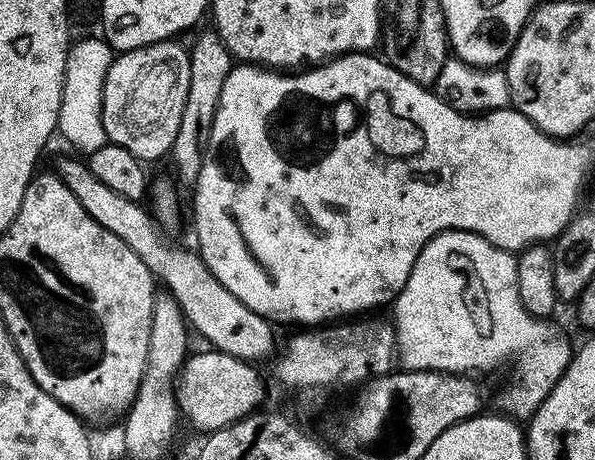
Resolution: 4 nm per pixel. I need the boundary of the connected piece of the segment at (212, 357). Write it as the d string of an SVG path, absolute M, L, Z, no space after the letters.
M213 348L205 349L187 357L182 373L178 375L176 391L181 417L186 417L198 430L213 432L255 413L266 398L266 386L251 363Z

